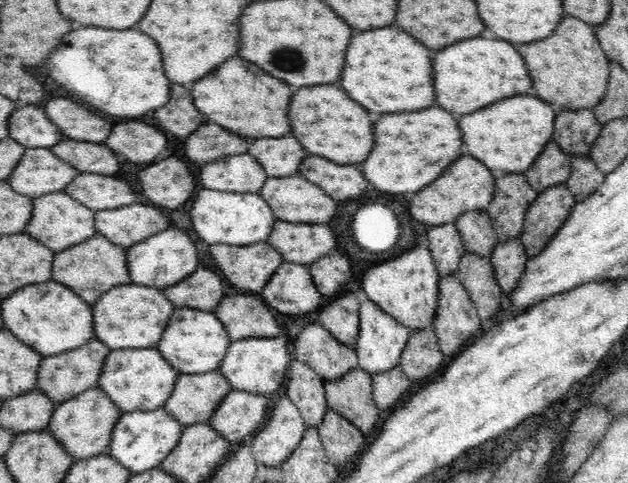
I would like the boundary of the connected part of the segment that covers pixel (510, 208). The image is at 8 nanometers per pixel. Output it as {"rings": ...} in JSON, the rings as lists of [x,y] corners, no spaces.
{"rings":[[[495,173],[495,196],[484,211],[493,221],[498,242],[520,236],[525,212],[537,194],[524,174]]]}

